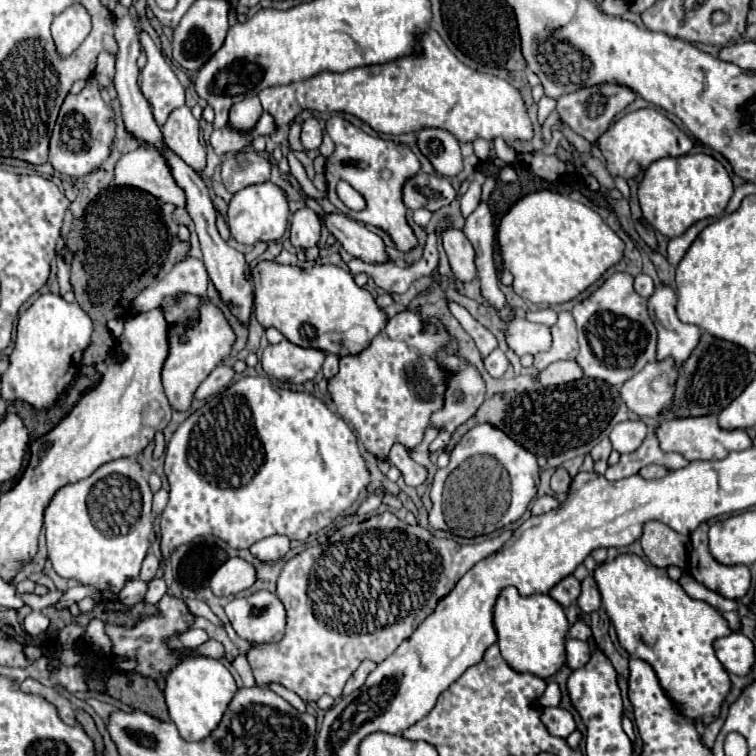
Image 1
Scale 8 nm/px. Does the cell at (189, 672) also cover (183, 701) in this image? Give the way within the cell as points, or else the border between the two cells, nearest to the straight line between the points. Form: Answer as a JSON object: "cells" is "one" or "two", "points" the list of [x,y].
{"cells":"one","points":[[186,686]]}

